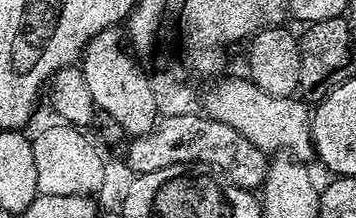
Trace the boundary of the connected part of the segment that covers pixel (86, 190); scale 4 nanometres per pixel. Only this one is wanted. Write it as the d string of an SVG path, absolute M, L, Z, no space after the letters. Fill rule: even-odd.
M56 124L32 135L33 151L35 152L35 173L39 175L39 191L51 196L71 196L83 194L96 195L96 190L105 182L105 162L101 154L89 143L89 138L78 127L68 124Z

